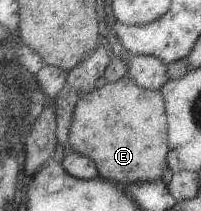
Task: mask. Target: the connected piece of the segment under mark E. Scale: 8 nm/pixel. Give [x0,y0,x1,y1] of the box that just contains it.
[69,76,167,186]

